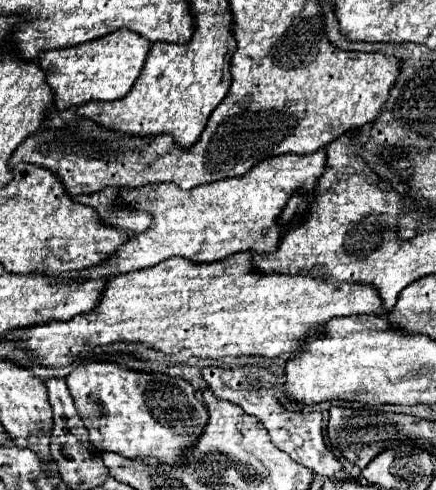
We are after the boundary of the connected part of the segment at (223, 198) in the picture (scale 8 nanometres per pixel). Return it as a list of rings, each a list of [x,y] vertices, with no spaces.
[[[319,149],[311,155],[279,155],[265,159],[257,163],[255,167],[249,169],[243,177],[231,177],[231,179],[221,179],[209,185],[199,185],[195,189],[181,189],[175,187],[173,183],[159,183],[159,185],[143,185],[137,189],[121,189],[121,203],[127,203],[135,209],[149,211],[153,215],[153,225],[145,233],[133,233],[137,237],[129,239],[121,249],[119,255],[115,255],[115,267],[99,267],[99,271],[83,271],[81,277],[109,277],[109,275],[119,275],[119,273],[129,273],[145,267],[153,267],[173,255],[187,257],[195,263],[211,263],[217,259],[225,259],[233,253],[239,251],[255,251],[255,253],[273,253],[279,247],[281,235],[283,235],[283,225],[279,223],[281,211],[291,199],[293,193],[311,193],[313,185],[317,179],[323,175],[327,163],[327,153],[325,149]]]

